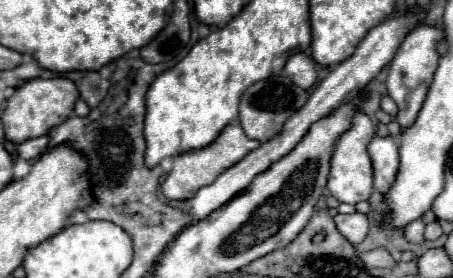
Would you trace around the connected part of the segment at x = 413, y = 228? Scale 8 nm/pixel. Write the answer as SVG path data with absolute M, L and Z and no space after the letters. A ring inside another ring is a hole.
M415 220L415 222L411 222L411 224L405 228L405 238L407 238L411 244L423 244L423 242L425 242L423 230L425 230L425 224L423 224L421 220Z

